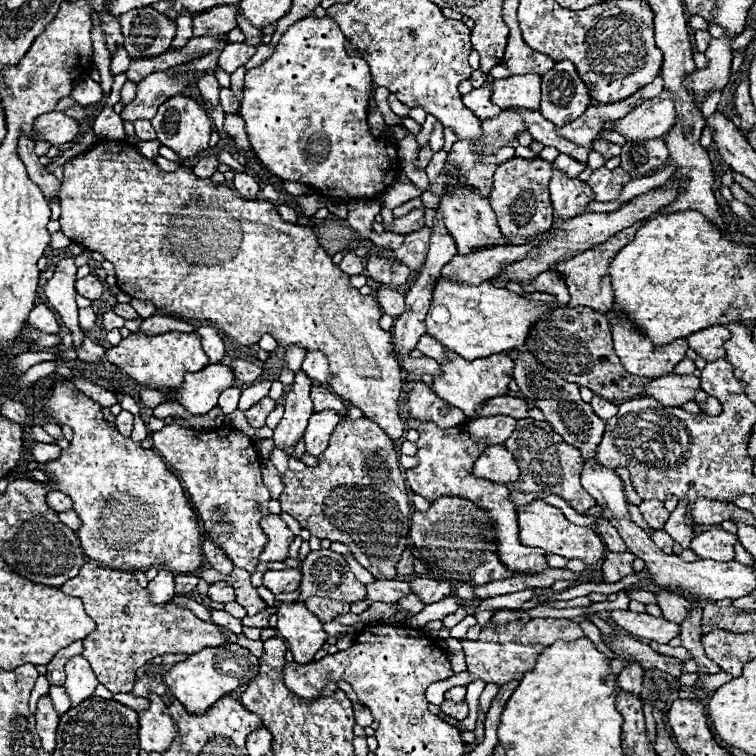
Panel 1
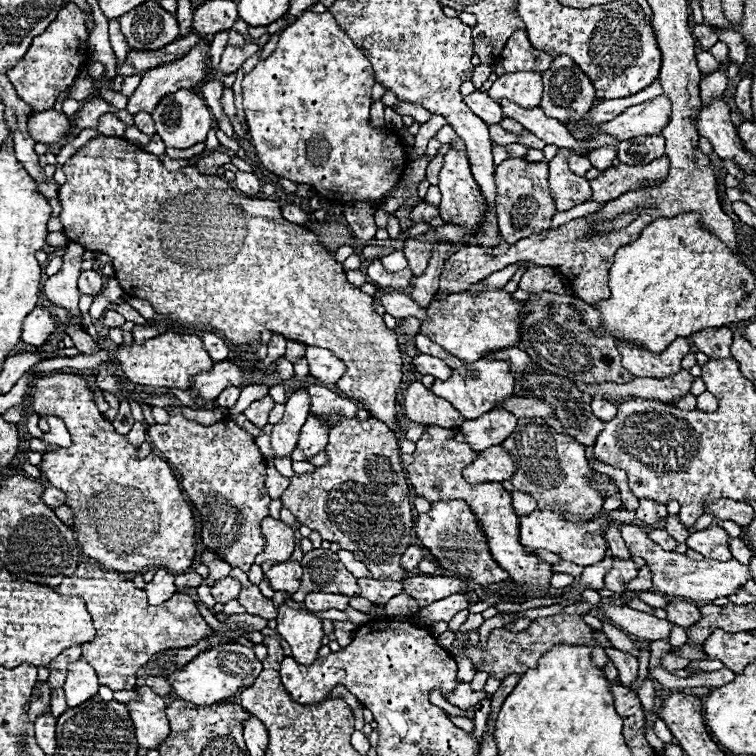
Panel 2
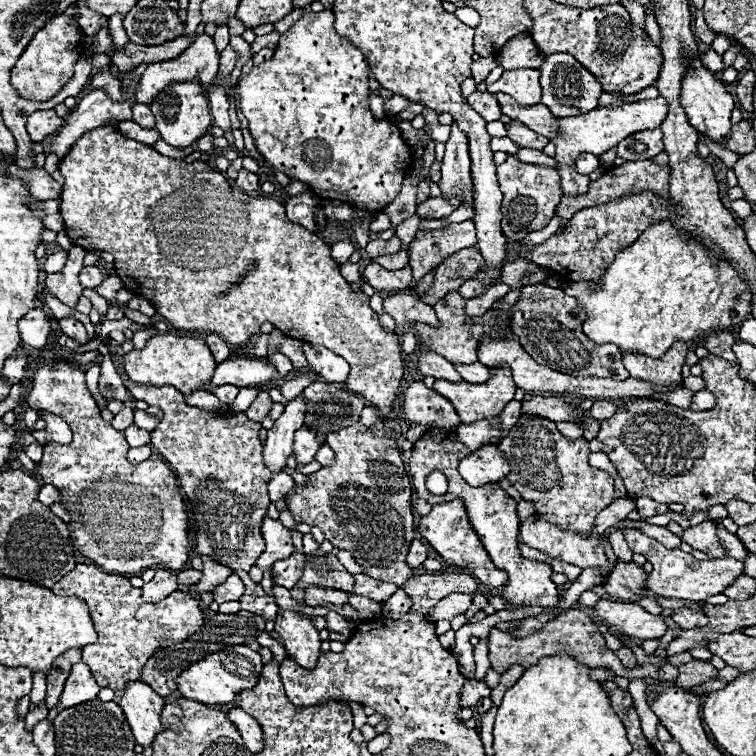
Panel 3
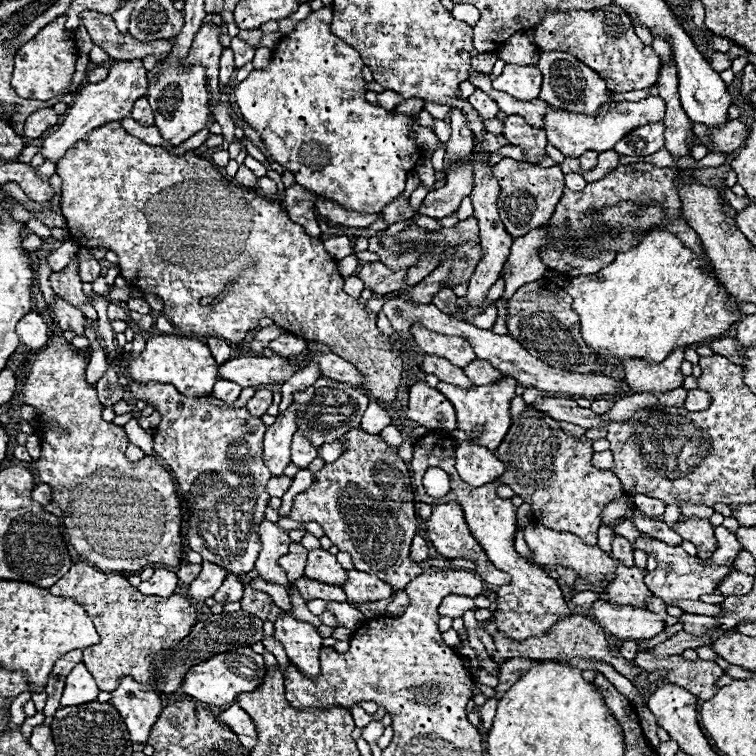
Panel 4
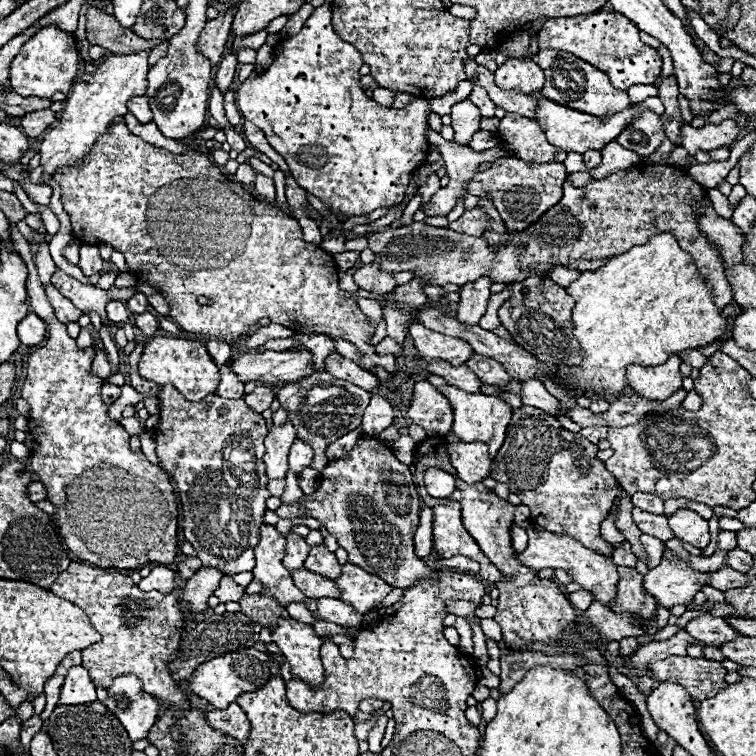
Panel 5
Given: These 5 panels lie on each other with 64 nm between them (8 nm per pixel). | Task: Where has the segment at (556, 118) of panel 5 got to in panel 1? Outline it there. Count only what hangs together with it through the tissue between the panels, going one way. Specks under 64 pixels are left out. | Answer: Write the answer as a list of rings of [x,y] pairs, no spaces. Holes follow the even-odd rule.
[[[664,90],[658,98],[640,104],[630,114],[616,120],[614,132],[626,136],[628,140],[660,138],[670,130],[670,126],[674,126],[674,122],[678,122],[674,96],[670,90]],[[558,170],[550,180],[550,194],[554,204],[554,214],[558,218],[572,218],[586,210],[590,202],[594,202],[594,192],[587,182],[577,178],[566,178]]]

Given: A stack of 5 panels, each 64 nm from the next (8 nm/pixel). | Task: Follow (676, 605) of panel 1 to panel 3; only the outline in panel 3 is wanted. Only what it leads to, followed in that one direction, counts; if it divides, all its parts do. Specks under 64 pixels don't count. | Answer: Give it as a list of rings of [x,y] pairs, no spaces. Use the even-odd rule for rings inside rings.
[[[676,608],[672,614],[672,620],[682,628],[682,630],[692,630],[698,626],[706,626],[708,618],[702,612],[696,612],[692,608]]]

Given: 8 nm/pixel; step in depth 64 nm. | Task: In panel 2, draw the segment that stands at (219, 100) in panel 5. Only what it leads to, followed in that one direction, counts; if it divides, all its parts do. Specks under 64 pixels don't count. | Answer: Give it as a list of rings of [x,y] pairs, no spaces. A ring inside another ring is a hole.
[[[196,46],[182,60],[148,70],[142,76],[134,96],[128,100],[126,110],[130,114],[138,114],[138,110],[152,112],[154,106],[158,106],[158,102],[166,94],[172,94],[180,88],[194,88],[202,84],[202,80],[208,74],[208,68],[204,66],[206,52],[208,46]]]

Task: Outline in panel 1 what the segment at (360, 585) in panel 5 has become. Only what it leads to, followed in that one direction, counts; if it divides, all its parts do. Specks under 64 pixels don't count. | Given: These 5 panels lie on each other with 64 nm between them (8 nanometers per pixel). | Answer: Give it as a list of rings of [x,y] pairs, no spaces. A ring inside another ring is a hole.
[[[376,580],[372,584],[366,586],[368,590],[368,600],[372,602],[388,602],[388,604],[396,604],[400,598],[412,594],[410,584],[402,582],[402,580]]]

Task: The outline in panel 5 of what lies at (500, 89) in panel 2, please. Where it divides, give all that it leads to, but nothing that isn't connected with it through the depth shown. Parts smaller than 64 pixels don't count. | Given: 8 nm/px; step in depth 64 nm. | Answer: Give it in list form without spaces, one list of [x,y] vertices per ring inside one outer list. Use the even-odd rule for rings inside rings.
[[[506,60],[494,74],[502,90],[514,90],[526,96],[540,92],[544,86],[544,74],[532,60]]]

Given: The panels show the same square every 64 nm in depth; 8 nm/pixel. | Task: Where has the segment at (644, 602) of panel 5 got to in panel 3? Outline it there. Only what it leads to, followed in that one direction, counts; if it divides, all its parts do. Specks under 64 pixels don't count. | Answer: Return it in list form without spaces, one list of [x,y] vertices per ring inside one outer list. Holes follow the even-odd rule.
[[[618,560],[604,582],[604,590],[620,602],[636,602],[648,594],[648,590],[642,588],[644,580],[646,572],[642,570],[642,566]]]

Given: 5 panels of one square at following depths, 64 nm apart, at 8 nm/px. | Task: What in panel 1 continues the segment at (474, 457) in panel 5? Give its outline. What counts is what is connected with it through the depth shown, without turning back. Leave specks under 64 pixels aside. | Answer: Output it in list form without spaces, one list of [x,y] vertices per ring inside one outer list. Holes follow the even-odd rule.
[[[488,446],[476,460],[472,474],[500,484],[518,482],[518,466],[506,446]]]

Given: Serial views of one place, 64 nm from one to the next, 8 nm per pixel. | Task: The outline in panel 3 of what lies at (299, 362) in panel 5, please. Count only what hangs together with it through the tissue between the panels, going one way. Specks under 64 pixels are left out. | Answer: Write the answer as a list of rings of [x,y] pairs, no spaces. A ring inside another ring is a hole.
[[[240,358],[240,360],[226,360],[216,366],[214,378],[210,380],[210,386],[206,386],[206,392],[214,392],[214,386],[222,384],[234,384],[238,388],[242,386],[262,386],[268,380],[280,378],[278,370],[268,364],[266,360],[252,360],[252,358]]]

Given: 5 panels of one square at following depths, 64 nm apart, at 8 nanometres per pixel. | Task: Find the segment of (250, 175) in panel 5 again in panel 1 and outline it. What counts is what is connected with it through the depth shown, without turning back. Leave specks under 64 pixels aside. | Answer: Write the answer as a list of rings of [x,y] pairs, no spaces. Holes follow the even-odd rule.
[[[238,172],[236,178],[234,178],[234,190],[236,190],[240,196],[244,196],[244,198],[252,198],[252,196],[258,194],[260,186],[258,186],[258,182],[256,182],[252,176],[248,176],[248,174],[244,174],[244,172]]]

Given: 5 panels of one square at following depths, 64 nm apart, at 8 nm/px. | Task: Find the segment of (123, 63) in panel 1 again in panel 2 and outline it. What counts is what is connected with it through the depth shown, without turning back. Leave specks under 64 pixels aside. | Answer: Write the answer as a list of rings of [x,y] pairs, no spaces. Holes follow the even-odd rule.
[[[110,20],[110,42],[112,42],[112,48],[114,48],[114,54],[116,54],[116,62],[122,64],[126,60],[126,54],[128,54],[128,44],[126,44],[126,38],[124,34],[120,32],[120,24],[118,20]]]

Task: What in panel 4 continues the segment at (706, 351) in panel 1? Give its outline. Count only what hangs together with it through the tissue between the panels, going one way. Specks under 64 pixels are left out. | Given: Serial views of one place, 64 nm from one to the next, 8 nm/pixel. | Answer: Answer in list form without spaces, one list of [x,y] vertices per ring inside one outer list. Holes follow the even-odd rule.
[[[720,336],[720,338],[710,340],[708,346],[710,346],[716,354],[722,354],[724,358],[728,358],[730,362],[734,362],[734,364],[738,364],[738,366],[744,364],[744,362],[742,362],[742,356],[740,356],[740,352],[738,352],[740,344],[738,344],[736,338],[732,338],[732,336]]]

